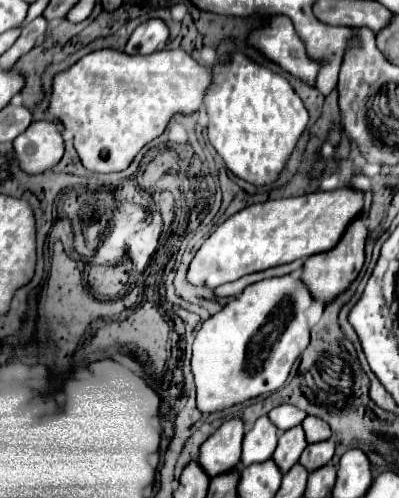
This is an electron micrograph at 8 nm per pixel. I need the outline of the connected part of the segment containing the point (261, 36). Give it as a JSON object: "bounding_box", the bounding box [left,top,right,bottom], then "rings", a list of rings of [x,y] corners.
{"bounding_box":[248,16,318,84],"rings":[[[272,16],[266,28],[250,34],[248,42],[256,46],[266,58],[278,62],[292,76],[314,84],[318,64],[308,58],[304,42],[298,38],[288,16]]]}

